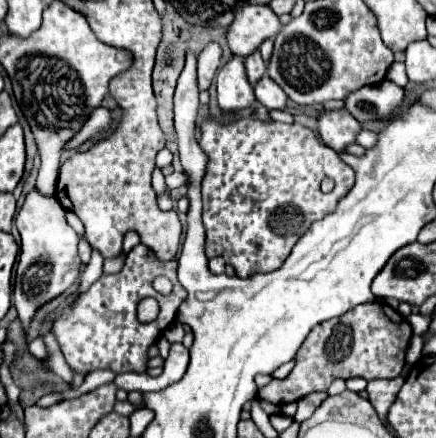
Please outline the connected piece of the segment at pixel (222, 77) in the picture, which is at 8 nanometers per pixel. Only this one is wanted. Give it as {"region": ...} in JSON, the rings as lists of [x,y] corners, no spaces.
{"region":[[[231,56],[231,60],[217,72],[217,100],[223,112],[247,108],[255,102],[253,86],[247,80],[243,58]]]}

